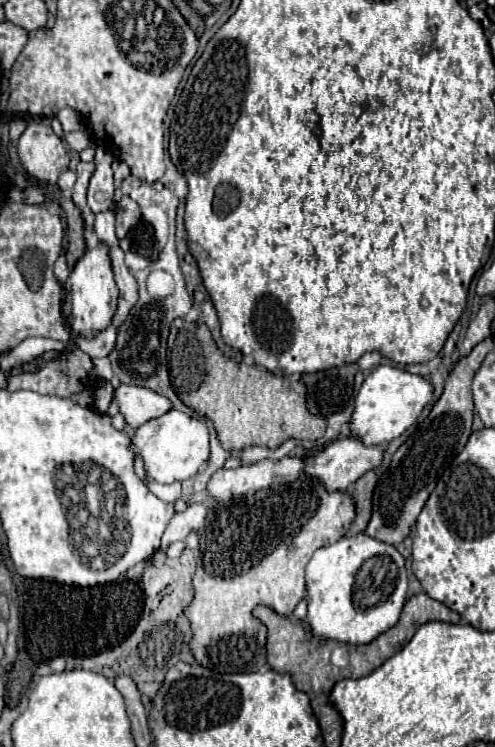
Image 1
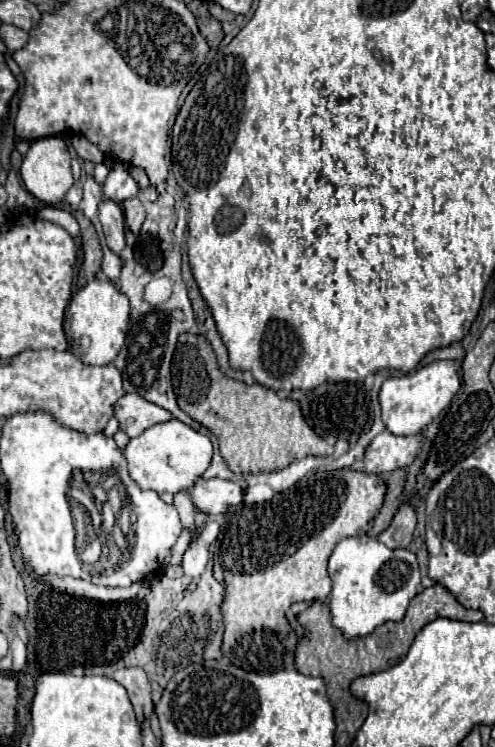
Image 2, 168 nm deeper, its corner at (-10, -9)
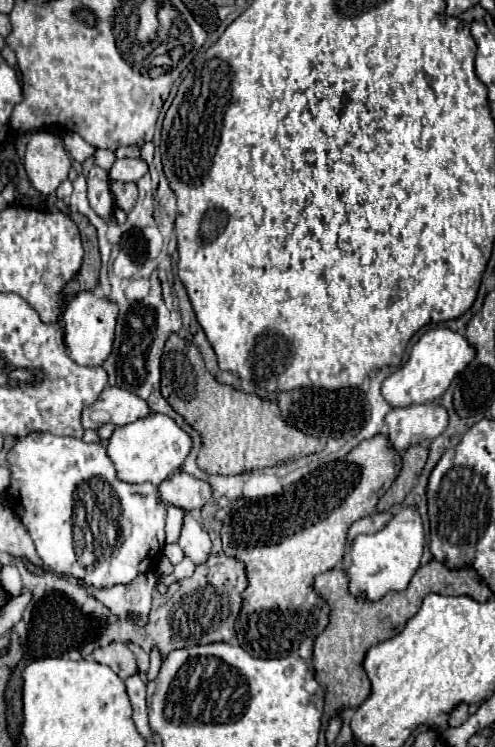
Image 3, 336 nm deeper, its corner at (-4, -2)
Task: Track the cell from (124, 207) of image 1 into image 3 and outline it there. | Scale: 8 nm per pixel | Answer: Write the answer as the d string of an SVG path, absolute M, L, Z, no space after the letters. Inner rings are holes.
M112 182L110 184L112 188L112 194L114 194L114 200L116 200L116 206L120 206L122 210L130 212L132 206L136 204L138 200L138 188L134 182Z

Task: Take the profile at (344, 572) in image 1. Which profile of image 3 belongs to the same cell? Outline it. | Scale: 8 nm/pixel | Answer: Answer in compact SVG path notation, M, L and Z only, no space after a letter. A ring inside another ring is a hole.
M400 504L396 506L390 522L376 534L358 536L352 542L352 550L346 554L346 574L350 580L350 592L354 596L368 596L370 600L380 600L386 592L404 590L420 566L424 550L424 528L416 506Z

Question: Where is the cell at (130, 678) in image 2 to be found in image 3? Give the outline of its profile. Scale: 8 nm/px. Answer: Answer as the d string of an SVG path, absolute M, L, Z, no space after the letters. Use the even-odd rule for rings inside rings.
M110 642L108 646L94 650L92 658L100 664L110 666L120 678L126 678L138 670L134 654L128 650L126 644L120 644L120 642Z

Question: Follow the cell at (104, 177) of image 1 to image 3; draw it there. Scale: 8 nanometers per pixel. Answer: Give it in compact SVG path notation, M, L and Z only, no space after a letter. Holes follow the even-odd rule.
M118 158L110 170L110 180L136 182L148 172L148 164L142 158Z

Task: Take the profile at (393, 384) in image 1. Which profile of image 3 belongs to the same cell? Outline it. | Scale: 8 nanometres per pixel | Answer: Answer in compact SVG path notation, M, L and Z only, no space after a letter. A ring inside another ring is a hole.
M432 328L420 336L420 340L412 346L410 358L406 366L388 376L382 384L384 398L394 406L410 406L410 404L428 404L440 398L456 374L460 374L474 360L474 346L466 340L464 334L454 332L450 328Z

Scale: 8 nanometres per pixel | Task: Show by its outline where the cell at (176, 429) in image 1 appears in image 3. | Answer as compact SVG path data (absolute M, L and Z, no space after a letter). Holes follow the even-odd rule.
M148 414L146 418L140 418L132 424L116 426L116 430L108 440L106 452L108 452L108 458L114 462L118 480L130 482L130 484L150 482L158 486L168 474L172 474L182 466L190 448L192 448L190 436L170 416Z

